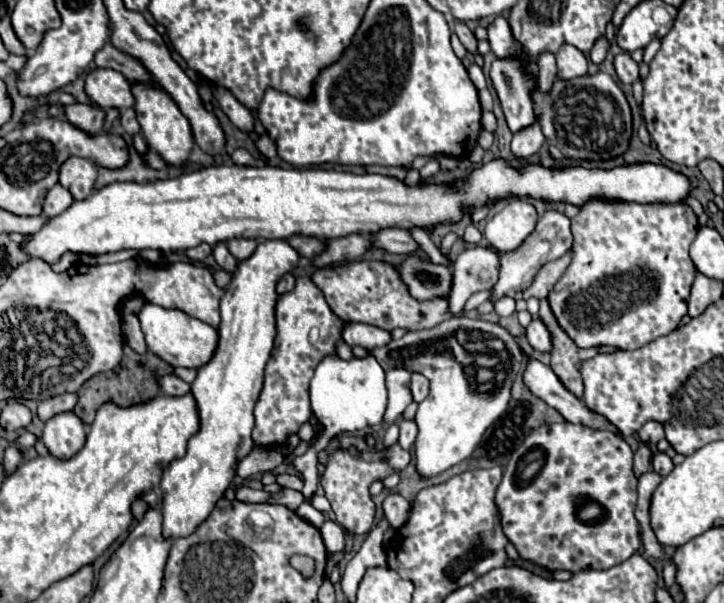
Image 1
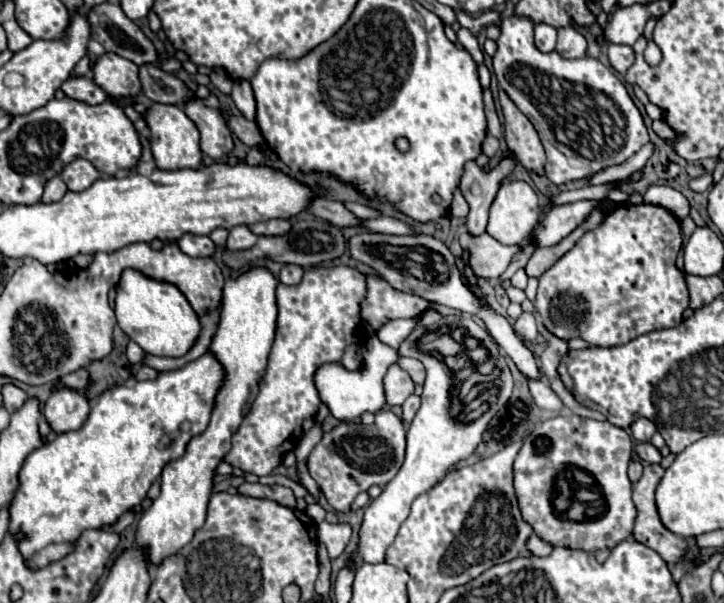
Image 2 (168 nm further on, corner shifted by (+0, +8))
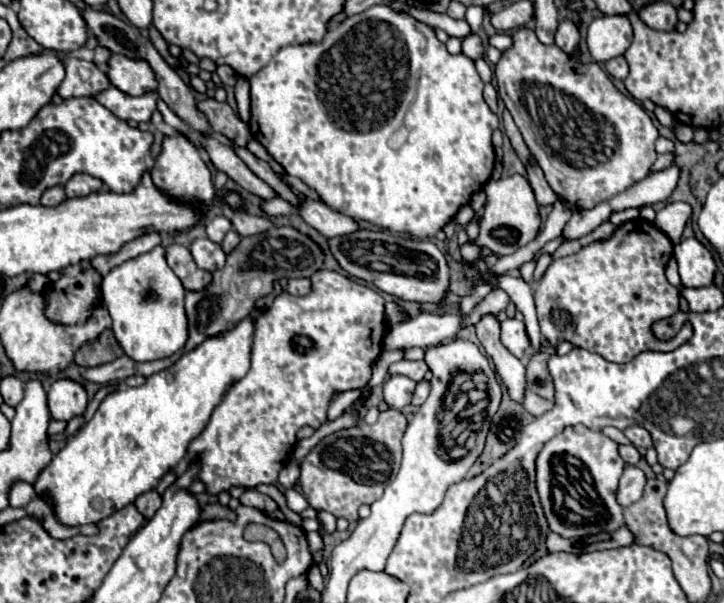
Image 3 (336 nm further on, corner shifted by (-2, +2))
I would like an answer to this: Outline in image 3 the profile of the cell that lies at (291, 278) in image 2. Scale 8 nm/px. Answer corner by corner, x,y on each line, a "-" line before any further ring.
308,278
288,280
288,292
294,296
306,296
310,292
310,280

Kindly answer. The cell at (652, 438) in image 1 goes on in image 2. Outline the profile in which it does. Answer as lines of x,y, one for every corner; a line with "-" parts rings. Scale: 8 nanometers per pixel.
638,418
634,424
632,424
632,436
638,440
638,442
650,442
652,434
656,432
656,426
652,420
646,420
646,418

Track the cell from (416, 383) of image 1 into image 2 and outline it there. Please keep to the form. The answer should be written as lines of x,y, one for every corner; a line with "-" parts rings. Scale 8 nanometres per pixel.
400,358
398,364
410,374
410,378
412,378
414,384
418,384
418,386
424,384
424,366
422,366
420,360
414,360
414,358

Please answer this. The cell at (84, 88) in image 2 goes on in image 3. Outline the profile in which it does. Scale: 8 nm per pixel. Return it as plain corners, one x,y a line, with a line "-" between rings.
62,56
62,64
66,76
58,86
58,94
62,98
74,96
94,96
106,88
110,88
108,76
96,68
94,62
86,62
74,56

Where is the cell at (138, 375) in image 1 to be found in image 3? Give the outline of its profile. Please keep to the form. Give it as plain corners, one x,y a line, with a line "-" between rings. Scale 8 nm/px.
104,330
94,342
88,342
88,344
80,346
80,350
74,354
74,362
78,366
90,368
90,366
100,366
100,364
112,362
122,354
124,352
118,346
112,330

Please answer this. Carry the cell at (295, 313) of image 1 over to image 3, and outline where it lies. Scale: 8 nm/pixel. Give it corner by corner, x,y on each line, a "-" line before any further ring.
318,270
310,280
312,280
312,292
308,296
292,296
288,292
282,292
282,294
278,294
274,298
272,306
268,310
264,310
256,318
250,372
240,382
234,382
230,386
230,390
226,392
226,396
222,398
218,408
214,410
214,414
212,414
210,422
206,424
206,428
188,446
188,460
190,460
190,464
200,464
200,470
196,472
196,480
200,480
206,486
208,494
220,494
224,490
228,492
232,486
256,488
258,484
276,484
278,472
290,460
290,454
292,454
292,448
294,448
294,442
296,442
296,432
302,426
314,426
314,428
322,426
328,420
328,406
332,402
332,396
336,392
364,388
368,384
370,376
372,376
372,366
374,366
378,354
382,352
382,342
384,342
384,336
388,332
388,324
384,322
384,298
376,290
372,290
372,288
368,288
368,286
356,282
356,280
350,280
350,278
346,278
346,276
342,276
342,274
334,272
334,270

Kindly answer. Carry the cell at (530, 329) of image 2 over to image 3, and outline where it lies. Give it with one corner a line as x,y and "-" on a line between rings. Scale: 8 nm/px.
504,320
500,324
500,342
516,356
516,358
522,358
524,352
528,350
530,346
530,340
528,340
528,334
524,330
524,322
522,320

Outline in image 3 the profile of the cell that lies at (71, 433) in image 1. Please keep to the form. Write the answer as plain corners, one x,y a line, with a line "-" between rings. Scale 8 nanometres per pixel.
58,378
48,390
48,408
54,420
70,420
78,414
84,414
88,404
88,394
84,386
74,380

